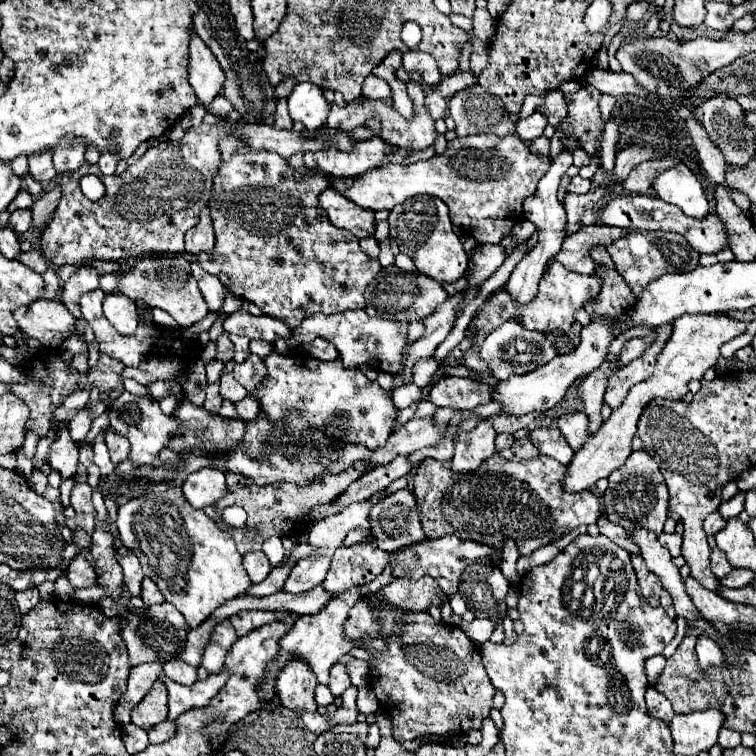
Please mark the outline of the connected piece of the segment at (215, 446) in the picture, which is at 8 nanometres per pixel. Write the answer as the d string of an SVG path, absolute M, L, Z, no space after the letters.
M187 399L173 411L173 415L175 421L179 421L179 433L167 441L167 447L173 451L183 451L187 447L225 451L239 445L245 435L241 419L223 419Z

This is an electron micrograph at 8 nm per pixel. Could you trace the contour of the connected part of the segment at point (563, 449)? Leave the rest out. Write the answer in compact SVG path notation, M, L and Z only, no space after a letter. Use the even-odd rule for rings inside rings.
M537 427L529 433L529 439L543 455L557 459L563 465L567 465L575 455L575 451L567 445L567 441L563 441L563 435L559 433L557 427Z

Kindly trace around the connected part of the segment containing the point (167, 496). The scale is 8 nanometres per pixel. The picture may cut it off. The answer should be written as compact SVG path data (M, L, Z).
M179 487L119 507L117 527L121 543L139 557L143 573L155 581L165 601L183 613L189 629L199 627L219 605L245 595L253 585L231 535L217 529L201 509L193 509Z

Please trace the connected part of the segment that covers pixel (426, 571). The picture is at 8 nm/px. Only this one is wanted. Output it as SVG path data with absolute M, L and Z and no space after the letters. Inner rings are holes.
M445 535L439 539L425 539L421 543L401 549L397 555L391 557L391 571L393 577L409 577L409 579L421 579L429 575L439 583L439 587L445 591L447 597L453 597L457 593L457 573L461 573L471 563L489 559L491 553L493 549L487 545L475 541L463 541L455 535Z

